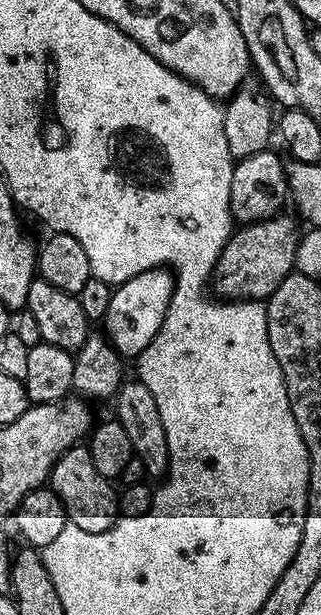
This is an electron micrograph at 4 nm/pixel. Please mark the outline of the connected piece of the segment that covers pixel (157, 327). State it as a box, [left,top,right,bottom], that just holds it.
[104,270,176,357]

